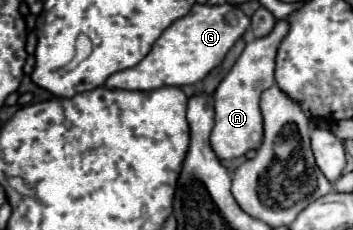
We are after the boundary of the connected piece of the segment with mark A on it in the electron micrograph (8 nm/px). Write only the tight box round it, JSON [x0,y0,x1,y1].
[210,19,290,159]

